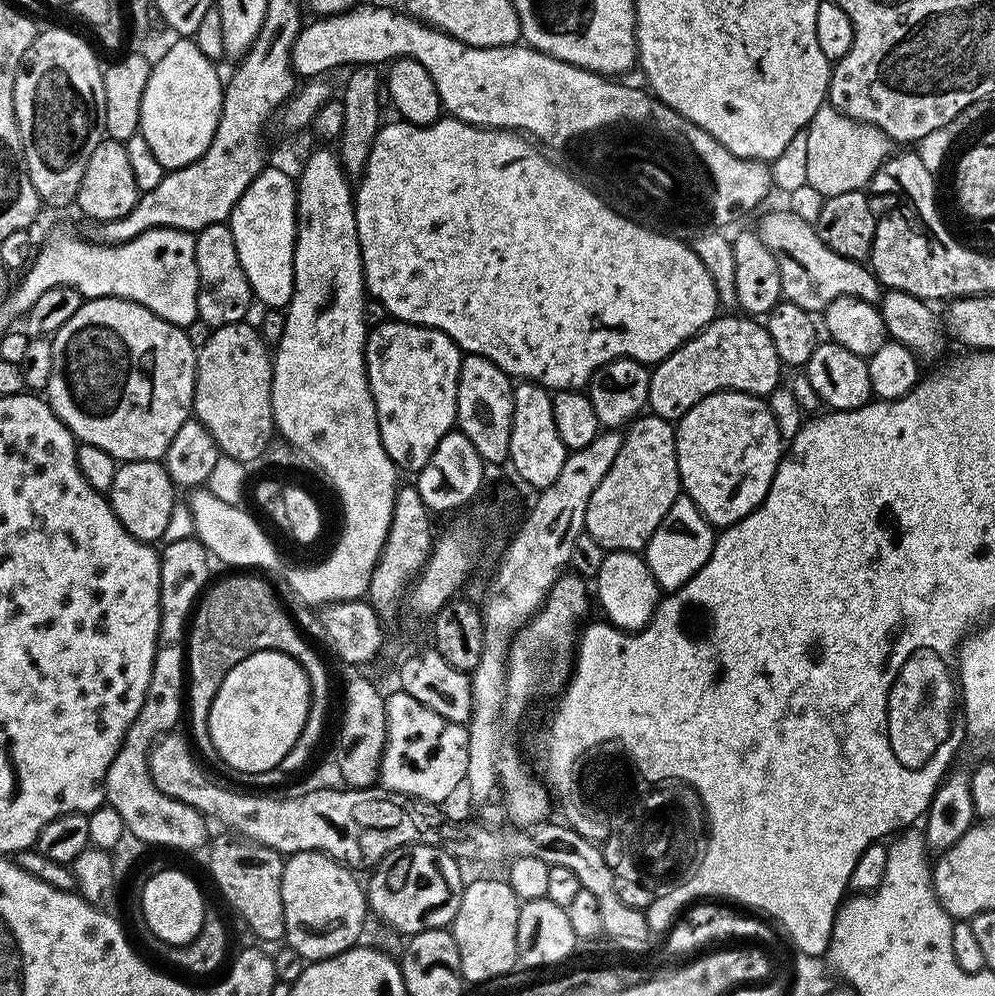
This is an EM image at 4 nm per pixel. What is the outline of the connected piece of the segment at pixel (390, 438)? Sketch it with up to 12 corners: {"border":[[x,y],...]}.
{"border":[[385,319],[364,344],[382,446],[419,473],[457,427],[462,353]]}

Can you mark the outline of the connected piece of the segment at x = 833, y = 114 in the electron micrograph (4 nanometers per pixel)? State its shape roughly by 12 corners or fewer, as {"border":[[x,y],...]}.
{"border":[[831,106],[807,128],[807,184],[859,192],[890,155],[873,124]]}

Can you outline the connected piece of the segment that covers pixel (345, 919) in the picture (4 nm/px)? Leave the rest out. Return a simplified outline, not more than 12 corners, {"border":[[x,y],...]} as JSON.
{"border":[[324,852],[285,859],[287,947],[306,962],[357,943],[357,873]]}

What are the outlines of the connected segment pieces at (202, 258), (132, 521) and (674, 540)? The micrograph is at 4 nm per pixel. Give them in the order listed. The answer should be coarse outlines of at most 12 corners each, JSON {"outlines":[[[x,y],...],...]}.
{"outlines":[[[227,223],[196,238],[199,323],[241,323],[254,305]],[[129,460],[106,494],[135,540],[164,540],[178,492],[159,460]],[[682,494],[642,555],[675,590],[706,566],[713,525]]]}

